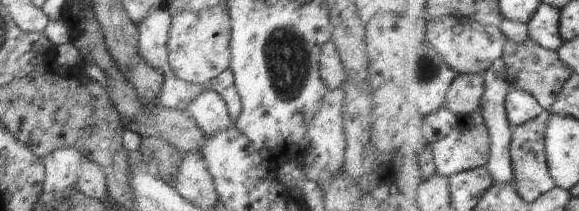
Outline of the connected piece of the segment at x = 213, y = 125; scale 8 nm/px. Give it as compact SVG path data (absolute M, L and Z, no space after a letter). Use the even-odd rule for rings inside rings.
M205 89L203 94L191 100L187 110L206 135L211 136L234 126L225 101L213 90Z

